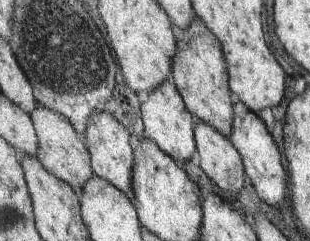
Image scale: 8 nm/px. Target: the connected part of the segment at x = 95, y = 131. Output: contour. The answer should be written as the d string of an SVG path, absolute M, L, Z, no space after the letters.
M96 111L89 118L85 132L85 145L91 154L91 163L96 175L109 180L122 192L125 192L136 202L133 189L134 137L126 130L121 120L114 114L106 111Z

